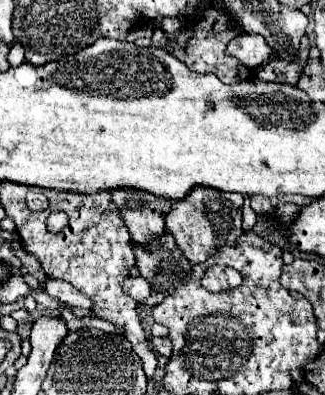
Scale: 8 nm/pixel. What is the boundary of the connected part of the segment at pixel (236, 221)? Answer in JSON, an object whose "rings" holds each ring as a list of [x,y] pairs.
{"rings":[[[194,189],[194,193],[190,193],[190,197],[186,197],[186,201],[174,203],[170,213],[166,215],[166,229],[174,235],[176,245],[182,249],[184,257],[192,263],[204,263],[210,255],[216,253],[218,247],[224,245],[236,245],[236,239],[242,235],[242,195],[238,193],[214,193],[214,189]]]}

